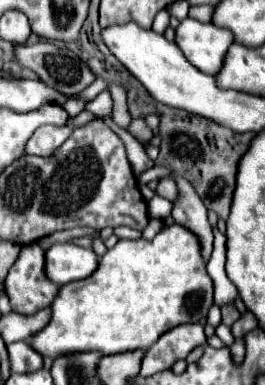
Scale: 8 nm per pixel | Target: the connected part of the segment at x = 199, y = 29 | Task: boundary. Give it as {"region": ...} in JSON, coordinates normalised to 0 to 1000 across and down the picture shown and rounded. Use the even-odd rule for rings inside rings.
{"region":[[[702,47],[694,57],[679,57],[679,68],[664,73],[664,114],[679,119],[679,130],[694,135],[702,156],[717,166],[732,166],[740,177],[755,177],[762,187],[785,187],[785,192],[823,192],[838,166],[845,166],[845,145],[868,125],[868,114],[883,109],[883,94],[868,78],[853,73],[823,73],[815,62],[762,62],[747,52],[725,52],[725,47]]]}

